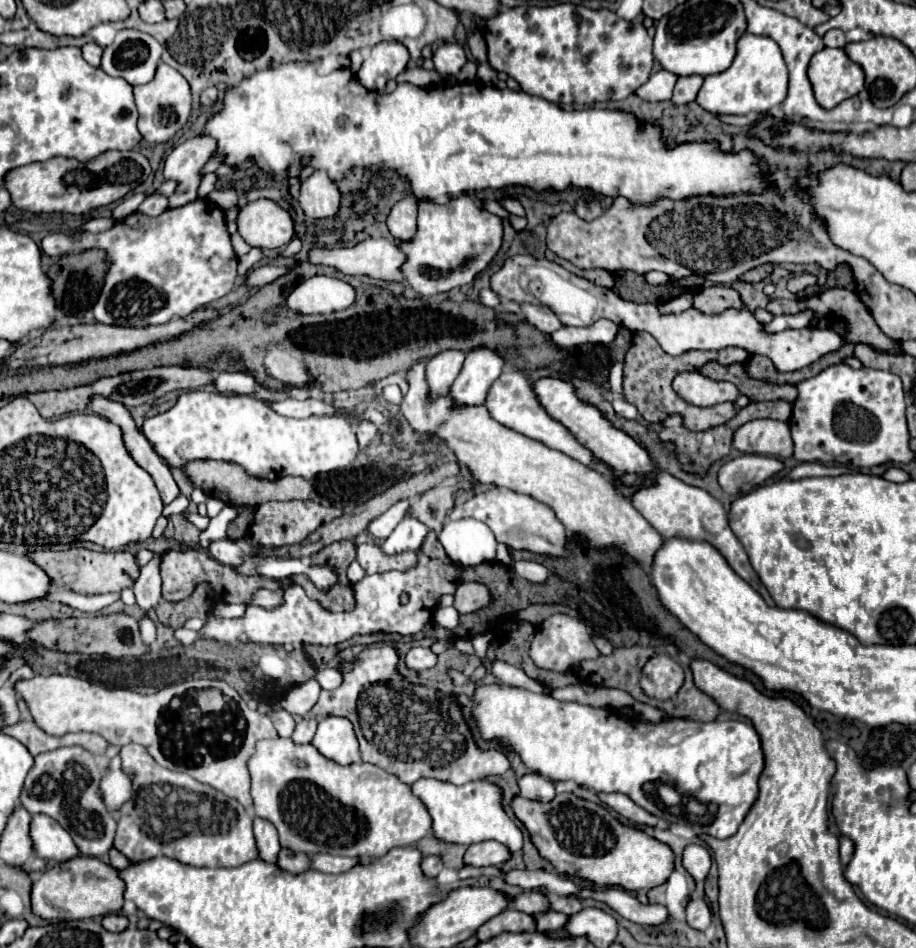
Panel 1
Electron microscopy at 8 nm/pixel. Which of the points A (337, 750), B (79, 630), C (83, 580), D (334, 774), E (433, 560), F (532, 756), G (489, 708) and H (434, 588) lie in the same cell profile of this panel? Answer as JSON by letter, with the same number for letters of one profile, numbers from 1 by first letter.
{"A":1,"B":2,"C":3,"D":4,"E":5,"F":6,"G":6,"H":5}

